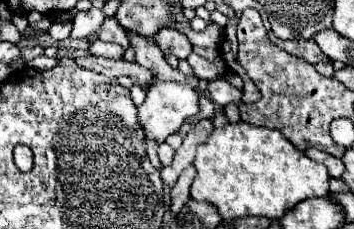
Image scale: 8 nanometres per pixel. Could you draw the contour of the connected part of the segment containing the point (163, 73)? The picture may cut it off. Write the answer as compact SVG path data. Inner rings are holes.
M127 32L127 38L135 50L135 62L153 70L157 80L177 80L177 82L187 82L193 88L197 88L197 78L195 76L183 76L179 70L173 70L167 62L159 46L153 42L153 38L143 38L141 34Z

